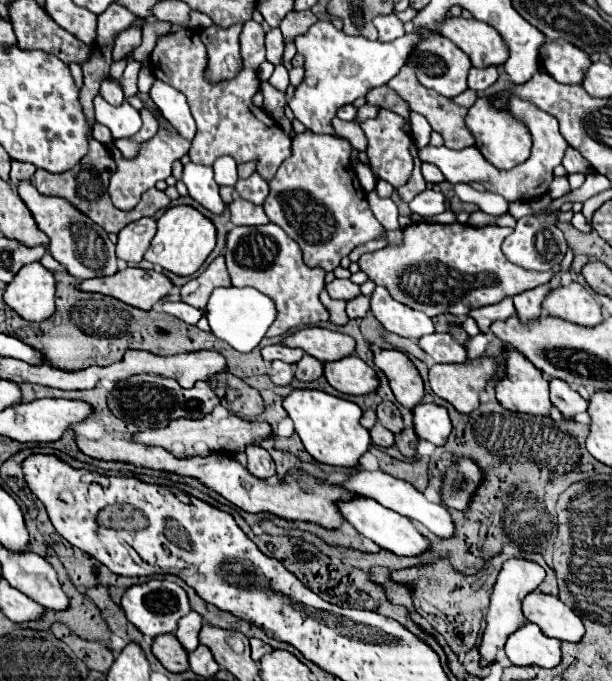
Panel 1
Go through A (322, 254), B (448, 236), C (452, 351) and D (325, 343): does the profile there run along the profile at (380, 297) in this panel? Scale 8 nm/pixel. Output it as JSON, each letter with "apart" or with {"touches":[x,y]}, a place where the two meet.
{"A":"apart","B":{"touches":[403,302]},"C":{"touches":[424,335]},"D":"apart"}

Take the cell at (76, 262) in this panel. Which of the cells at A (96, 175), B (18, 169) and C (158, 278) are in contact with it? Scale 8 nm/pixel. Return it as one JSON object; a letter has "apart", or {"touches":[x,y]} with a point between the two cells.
{"A":{"touches":[72,204]},"B":{"touches":[23,180]},"C":{"touches":[99,276]}}

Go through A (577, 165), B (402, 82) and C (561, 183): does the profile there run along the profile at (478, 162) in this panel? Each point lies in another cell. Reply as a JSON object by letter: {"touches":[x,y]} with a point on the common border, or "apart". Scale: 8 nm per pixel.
{"A":{"touches":[564,154]},"B":{"touches":[458,149]},"C":{"touches":[549,184]}}

